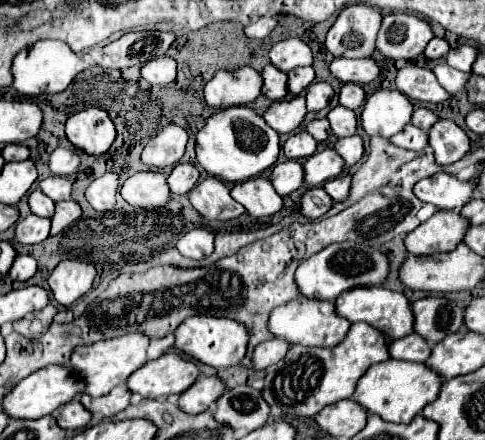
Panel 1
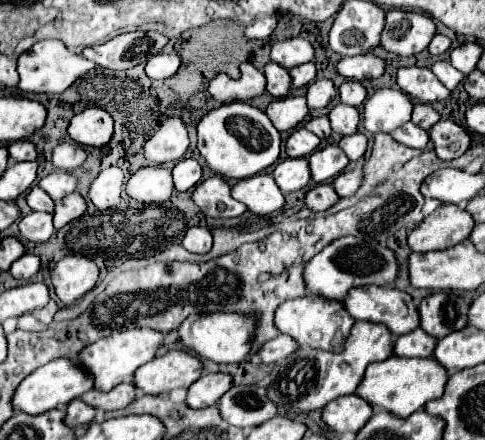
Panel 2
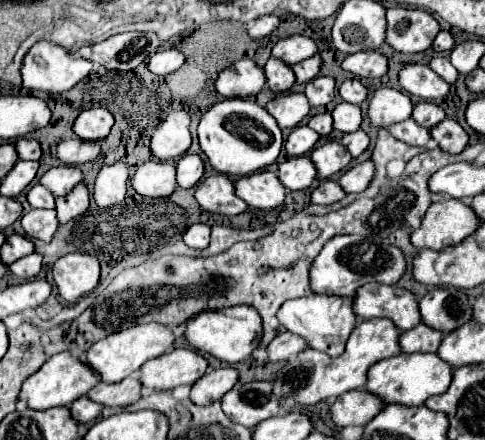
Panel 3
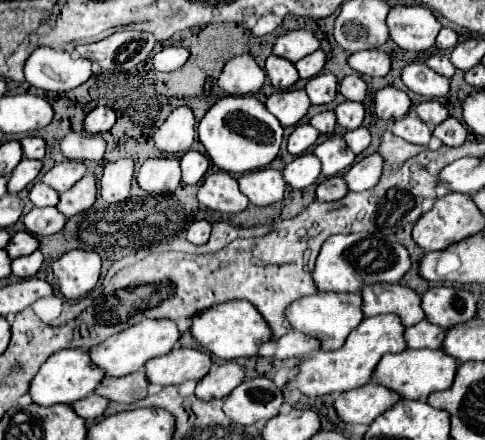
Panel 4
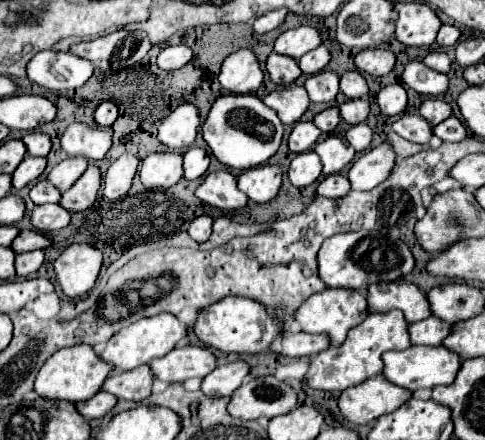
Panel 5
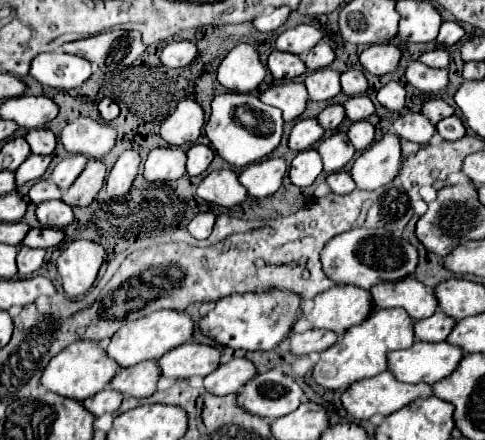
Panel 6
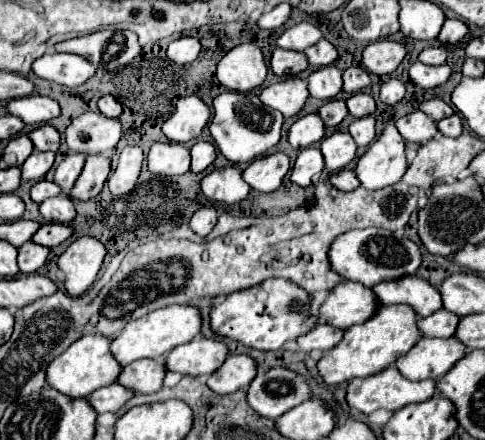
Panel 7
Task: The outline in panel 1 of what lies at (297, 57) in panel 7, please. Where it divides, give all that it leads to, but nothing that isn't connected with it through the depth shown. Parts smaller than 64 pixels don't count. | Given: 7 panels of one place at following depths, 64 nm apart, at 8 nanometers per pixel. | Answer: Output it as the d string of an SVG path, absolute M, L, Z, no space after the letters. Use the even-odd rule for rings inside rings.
M268 64L262 70L262 78L264 78L264 86L262 86L262 94L270 100L282 100L288 94L288 86L286 86L286 74L280 72L278 68L272 68L272 64Z

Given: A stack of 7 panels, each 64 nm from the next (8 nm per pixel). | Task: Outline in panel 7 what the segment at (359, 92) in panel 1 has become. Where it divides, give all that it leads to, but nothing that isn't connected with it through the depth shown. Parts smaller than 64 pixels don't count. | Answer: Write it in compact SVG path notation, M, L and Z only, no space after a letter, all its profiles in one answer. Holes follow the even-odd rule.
M352 66L352 68L346 68L344 70L344 86L342 90L348 92L348 94L356 94L360 90L364 90L366 86L370 86L370 76L366 70L362 70L360 66Z

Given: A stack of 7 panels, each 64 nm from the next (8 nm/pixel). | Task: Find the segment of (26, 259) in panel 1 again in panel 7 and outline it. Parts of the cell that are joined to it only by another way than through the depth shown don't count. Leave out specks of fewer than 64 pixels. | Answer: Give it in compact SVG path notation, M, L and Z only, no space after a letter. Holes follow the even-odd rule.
M26 242L18 248L18 268L22 274L32 274L34 270L38 270L40 266L44 266L46 256L48 256L50 248Z

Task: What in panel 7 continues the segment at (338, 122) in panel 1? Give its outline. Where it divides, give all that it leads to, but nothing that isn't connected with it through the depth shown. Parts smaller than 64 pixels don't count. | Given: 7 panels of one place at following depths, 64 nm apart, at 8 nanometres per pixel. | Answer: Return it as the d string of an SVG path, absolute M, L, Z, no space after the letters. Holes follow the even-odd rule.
M358 92L358 94L352 94L348 100L346 100L346 106L348 106L348 112L354 116L354 118L364 118L364 116L370 116L374 112L374 98L366 92Z

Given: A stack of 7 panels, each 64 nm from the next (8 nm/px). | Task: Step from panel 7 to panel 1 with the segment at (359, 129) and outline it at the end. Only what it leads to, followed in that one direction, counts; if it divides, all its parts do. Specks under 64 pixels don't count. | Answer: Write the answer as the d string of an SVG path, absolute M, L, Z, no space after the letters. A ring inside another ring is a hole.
M354 134L354 136L348 136L348 138L340 138L336 142L334 150L342 156L346 168L350 168L350 166L354 166L362 158L364 142L362 142L362 138L358 134Z

